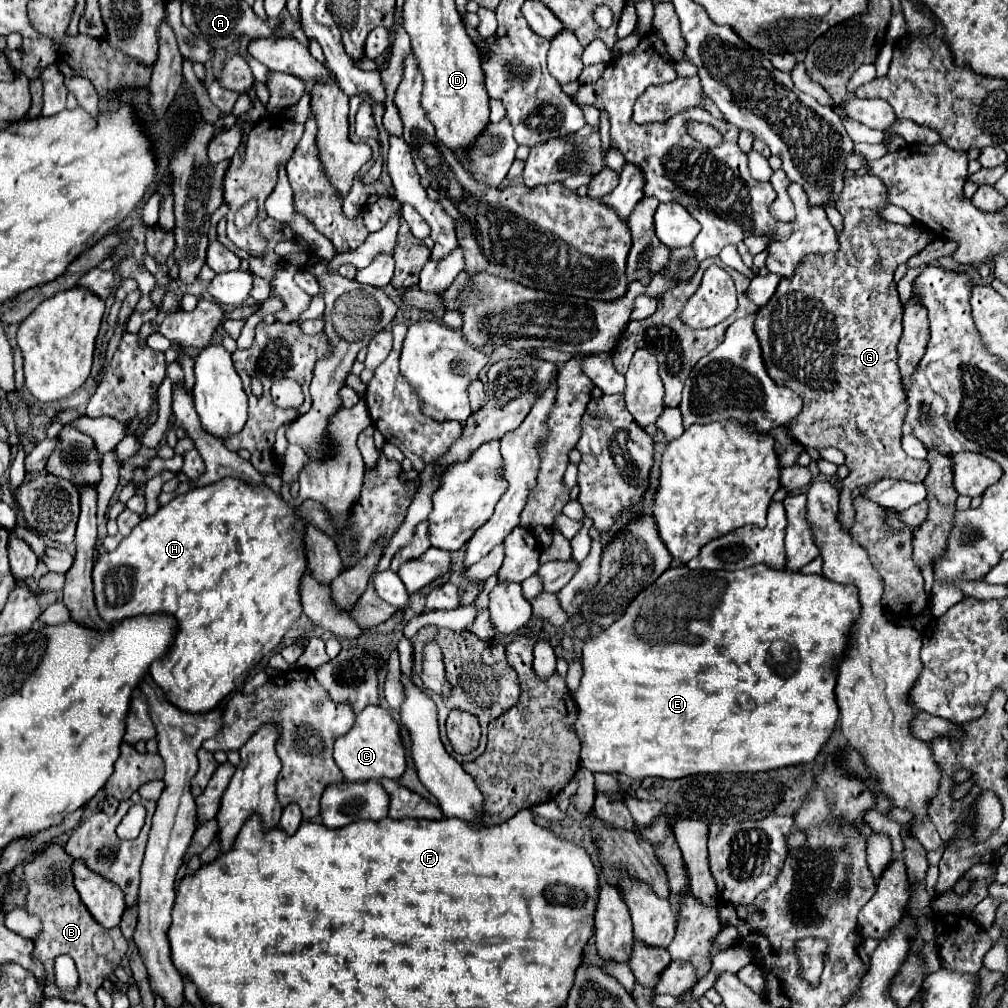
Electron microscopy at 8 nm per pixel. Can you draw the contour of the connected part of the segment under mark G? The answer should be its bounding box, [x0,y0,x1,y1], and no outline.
[756,175,932,531]

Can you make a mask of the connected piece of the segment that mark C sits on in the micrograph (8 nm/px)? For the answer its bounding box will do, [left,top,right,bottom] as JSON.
[334,707,406,783]

